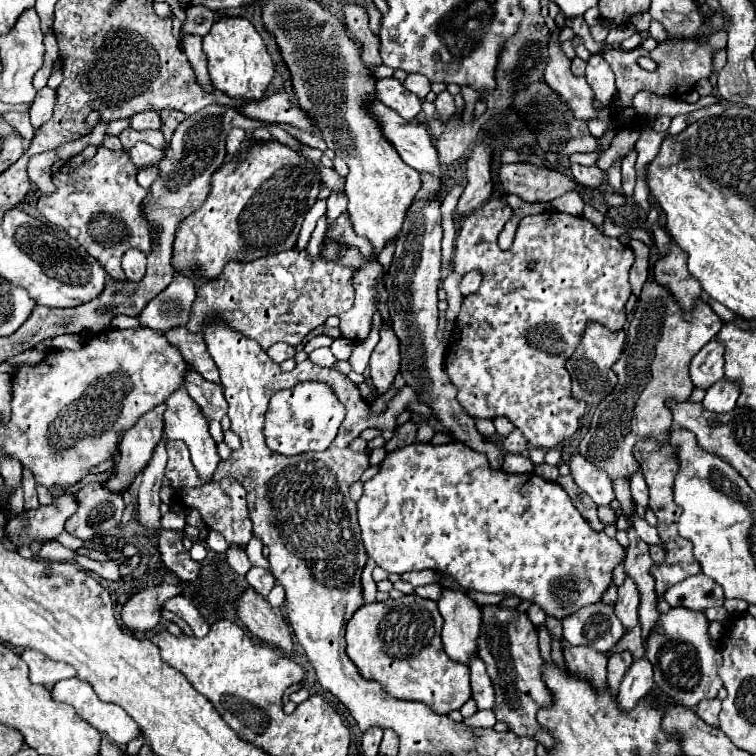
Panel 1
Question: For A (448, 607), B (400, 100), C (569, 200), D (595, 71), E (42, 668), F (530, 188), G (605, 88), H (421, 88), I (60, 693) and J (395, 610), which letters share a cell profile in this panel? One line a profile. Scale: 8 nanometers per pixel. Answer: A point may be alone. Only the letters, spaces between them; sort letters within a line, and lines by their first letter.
A
B
C
D G
E
F
H
I
J

